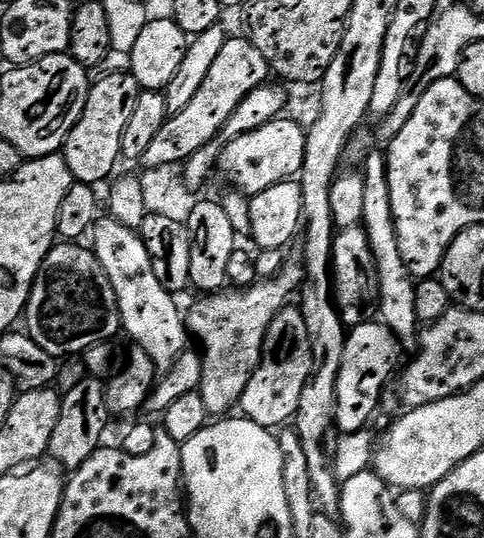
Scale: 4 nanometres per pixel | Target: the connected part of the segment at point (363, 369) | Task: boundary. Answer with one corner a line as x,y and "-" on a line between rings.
368,319
363,325
357,325
347,334
348,342
344,348
344,358
342,367
338,371
336,380
336,420
335,424
341,434
357,433
360,429
368,429
368,420
376,413
376,408
380,405
380,396
384,393
384,384
388,381
388,376
392,373
392,367
400,355
402,343
397,340
390,330
379,320

